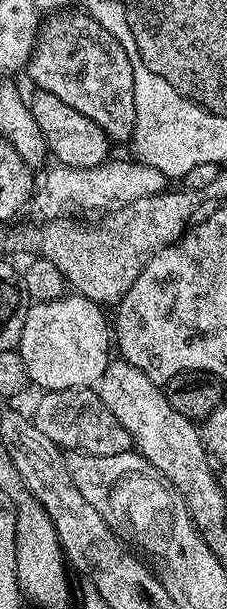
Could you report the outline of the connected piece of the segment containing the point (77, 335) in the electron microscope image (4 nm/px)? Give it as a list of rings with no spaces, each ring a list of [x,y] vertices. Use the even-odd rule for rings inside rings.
[[[64,295],[57,298],[55,301],[41,301],[30,306],[31,310],[22,314],[23,325],[19,328],[19,340],[17,342],[17,352],[19,359],[23,364],[23,372],[26,380],[31,381],[35,385],[40,385],[40,390],[50,391],[52,389],[81,389],[90,386],[92,383],[98,382],[102,377],[103,371],[109,364],[109,357],[107,357],[107,337],[109,341],[109,329],[103,326],[103,317],[100,306],[93,301],[86,301],[84,297],[78,295]]]

